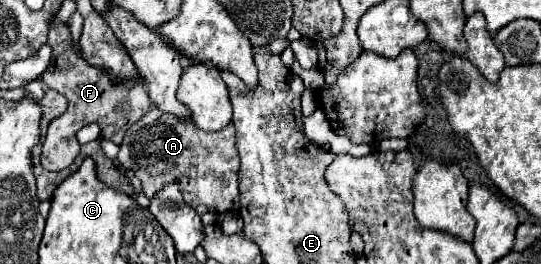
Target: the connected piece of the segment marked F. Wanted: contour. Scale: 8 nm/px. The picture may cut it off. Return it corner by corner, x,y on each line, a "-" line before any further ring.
55,24
49,28
49,44
53,48
51,64
43,74
43,82
63,94
69,100
65,114
55,118
47,130
47,138
41,150
41,164
45,170
63,170
78,156
81,145
75,134
83,126
95,122
101,128
101,134
113,144
121,146
123,136
127,134
133,122
139,122
145,112
151,108
151,100
147,102
147,90
143,82
113,82
105,70
87,64
73,48
71,32
65,24

